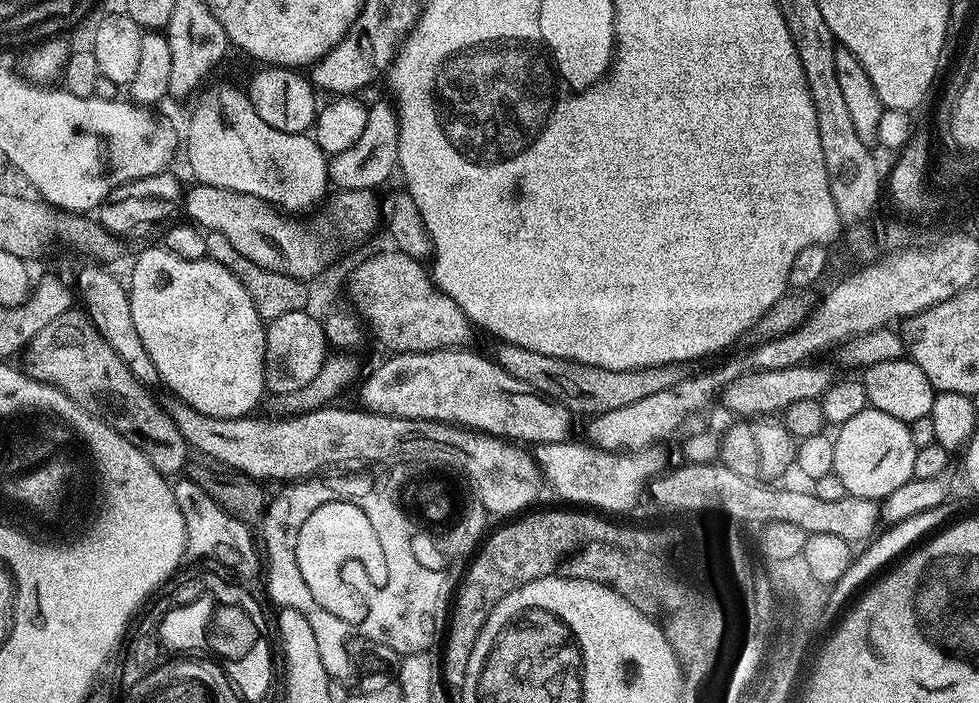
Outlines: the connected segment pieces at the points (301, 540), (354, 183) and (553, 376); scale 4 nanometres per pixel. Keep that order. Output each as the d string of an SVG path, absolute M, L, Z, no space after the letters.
M330 501L316 508L302 524L295 543L295 557L299 560L384 560L370 519L360 508L346 501Z
M376 100L368 104L366 126L359 136L358 142L350 146L350 150L342 150L342 154L331 157L328 161L328 176L337 189L346 191L380 190L397 171L398 136L400 134L400 118L393 101Z
M497 343L494 359L496 365L510 378L518 378L518 382L526 382L535 392L541 392L552 400L566 406L569 413L576 412L583 418L591 418L610 410L619 410L622 406L630 406L630 402L638 402L649 394L658 394L658 390L668 390L686 375L685 365L663 364L654 368L635 368L634 370L606 370L602 366L590 366L570 358L554 358L546 354L538 354L538 350L526 350L517 344Z

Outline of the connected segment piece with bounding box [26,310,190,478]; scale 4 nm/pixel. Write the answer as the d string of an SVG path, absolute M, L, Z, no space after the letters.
M66 311L58 318L54 318L54 322L50 322L50 326L46 326L46 330L38 330L36 337L28 343L27 356L26 368L35 380L55 384L70 399L78 401L87 412L99 416L111 428L118 430L123 436L127 436L146 453L148 461L164 476L172 478L183 473L184 465L190 459L190 449L182 438L178 426L174 426L174 422L167 412L148 393L151 391L136 379L135 374L124 365L122 358L118 358L118 354L106 342L106 338L102 338L102 334L98 334L98 330L83 311Z

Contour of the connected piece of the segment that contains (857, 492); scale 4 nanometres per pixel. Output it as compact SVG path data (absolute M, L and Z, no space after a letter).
M869 406L862 410L862 414L854 414L850 422L835 429L832 445L832 471L842 478L842 486L846 486L849 496L880 502L884 497L894 494L898 486L913 479L916 447L910 438L908 425L898 418L890 418L890 414L882 414L882 410Z

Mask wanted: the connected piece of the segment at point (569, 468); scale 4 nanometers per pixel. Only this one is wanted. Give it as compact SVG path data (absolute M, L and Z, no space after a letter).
M559 440L553 444L535 445L534 461L542 480L562 499L569 500L569 505L587 506L604 514L626 511L628 503L640 490L640 472L632 461L635 459L631 455L608 452L587 442L572 443Z

